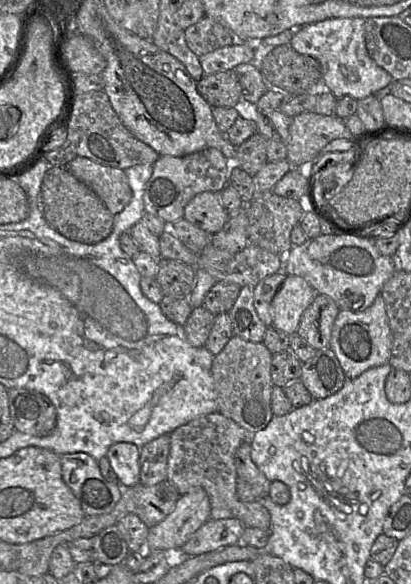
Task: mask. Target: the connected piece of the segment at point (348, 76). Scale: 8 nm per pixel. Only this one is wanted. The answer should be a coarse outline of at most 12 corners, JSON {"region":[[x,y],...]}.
{"region":[[365,19],[296,28],[290,46],[314,57],[337,99],[393,82],[369,55]]}

